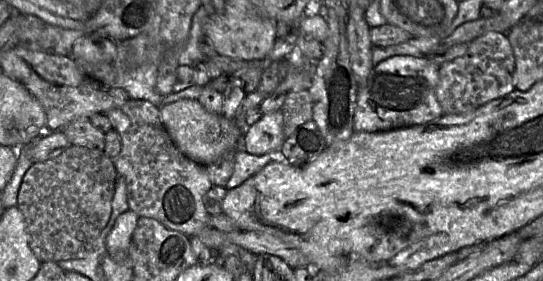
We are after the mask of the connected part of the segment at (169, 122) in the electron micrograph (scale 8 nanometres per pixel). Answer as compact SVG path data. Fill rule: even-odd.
M180 99L160 107L161 119L177 148L189 159L208 167L237 149L243 137L234 120L206 110L197 99Z

